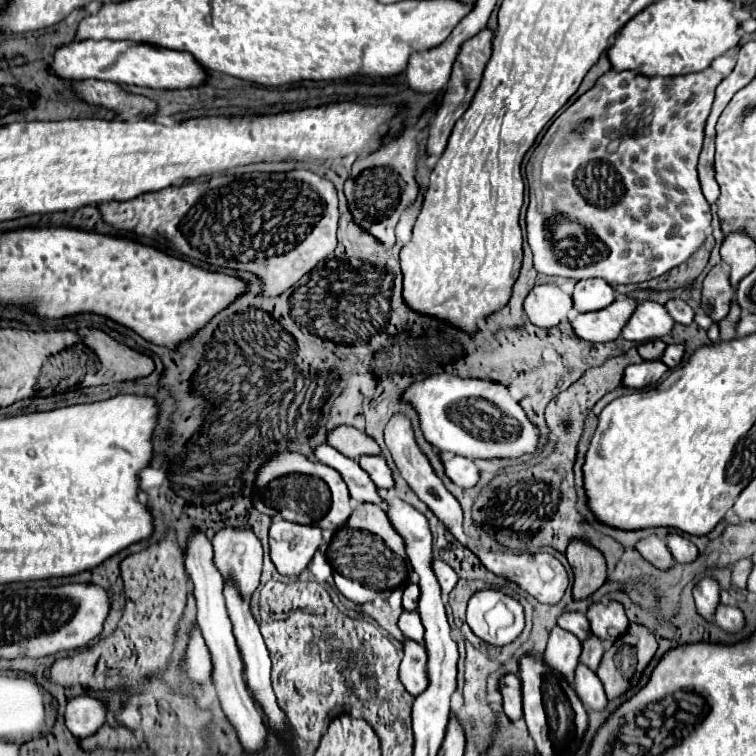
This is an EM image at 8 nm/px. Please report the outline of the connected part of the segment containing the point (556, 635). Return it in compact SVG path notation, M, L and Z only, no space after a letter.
M555 625L551 629L549 643L543 655L547 663L551 663L551 667L555 667L559 673L563 673L569 679L569 683L573 683L573 671L579 663L579 655L581 655L581 641L569 631Z

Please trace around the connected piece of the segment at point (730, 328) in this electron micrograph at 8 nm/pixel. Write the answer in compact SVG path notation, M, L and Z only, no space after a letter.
M733 299L733 301L731 301L731 311L729 311L729 315L727 315L723 321L719 321L721 339L733 339L733 337L735 337L735 323L737 323L739 315L741 315L741 309L739 309L737 301Z

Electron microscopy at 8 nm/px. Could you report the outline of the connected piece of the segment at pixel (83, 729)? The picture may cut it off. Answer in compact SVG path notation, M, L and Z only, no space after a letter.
M91 695L75 697L67 703L65 725L79 739L93 735L103 723L107 715L107 705Z

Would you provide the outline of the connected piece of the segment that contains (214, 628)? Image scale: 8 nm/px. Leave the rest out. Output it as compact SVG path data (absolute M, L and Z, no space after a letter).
M195 533L189 539L189 551L185 557L185 571L193 583L193 593L197 599L197 623L203 631L203 639L213 655L213 683L221 701L221 707L227 715L227 719L233 723L237 729L239 741L247 751L257 751L265 745L265 725L261 721L261 715L247 691L245 685L245 675L243 675L243 661L239 647L235 643L235 637L231 633L231 621L227 615L225 607L225 597L223 597L223 577L213 565L213 547L211 541L205 535Z

